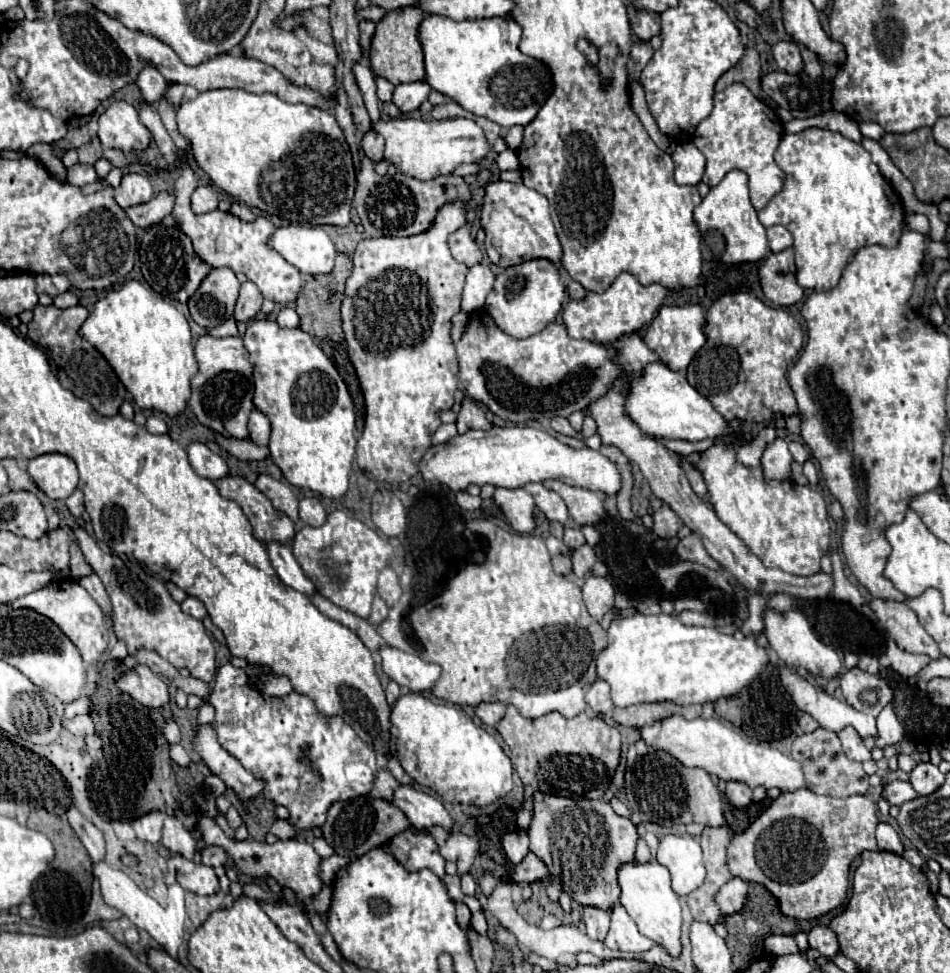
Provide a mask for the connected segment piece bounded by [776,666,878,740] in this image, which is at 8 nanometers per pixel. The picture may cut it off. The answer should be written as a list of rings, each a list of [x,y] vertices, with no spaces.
[[[776,666],[776,670],[778,670],[778,676],[780,676],[780,684],[782,684],[784,690],[792,696],[796,708],[802,710],[802,712],[806,712],[806,714],[810,714],[822,728],[832,730],[832,732],[840,732],[840,730],[852,726],[852,728],[856,728],[856,732],[858,732],[862,738],[868,738],[868,736],[872,736],[874,740],[878,738],[876,718],[874,718],[872,714],[864,714],[864,712],[852,708],[850,704],[846,704],[844,700],[838,700],[834,694],[828,694],[824,688],[810,684],[810,682],[808,682],[806,678],[802,678],[796,670],[790,670],[790,668],[786,668],[786,666]]]

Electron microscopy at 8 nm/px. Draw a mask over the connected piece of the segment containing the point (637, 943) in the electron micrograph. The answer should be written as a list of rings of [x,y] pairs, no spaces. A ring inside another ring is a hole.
[[[614,906],[612,910],[612,924],[610,924],[610,932],[606,936],[604,942],[608,948],[612,950],[622,950],[622,952],[646,952],[654,946],[654,942],[650,942],[650,938],[642,936],[634,924],[634,920],[626,914],[626,910],[622,910],[622,906]]]

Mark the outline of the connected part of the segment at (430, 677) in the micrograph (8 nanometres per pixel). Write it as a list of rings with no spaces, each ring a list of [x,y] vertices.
[[[392,646],[380,648],[382,670],[408,692],[424,692],[434,686],[440,676],[438,664],[426,664],[418,654],[408,654]]]

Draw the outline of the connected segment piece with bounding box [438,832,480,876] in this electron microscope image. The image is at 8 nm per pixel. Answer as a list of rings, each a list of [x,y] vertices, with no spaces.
[[[454,832],[448,836],[446,844],[438,848],[438,854],[448,860],[448,862],[454,862],[456,868],[458,868],[458,876],[464,876],[468,874],[474,858],[478,856],[478,838],[476,836],[466,836],[466,834],[460,834],[460,832]]]

